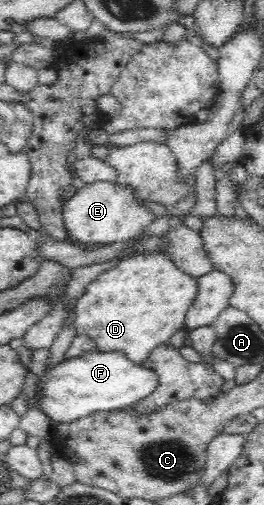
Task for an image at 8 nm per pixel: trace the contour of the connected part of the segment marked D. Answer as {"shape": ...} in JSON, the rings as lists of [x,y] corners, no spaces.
{"shape":[[[159,252],[131,255],[114,268],[99,274],[99,277],[87,286],[75,306],[74,327],[77,334],[95,340],[99,351],[121,350],[129,360],[141,365],[155,348],[169,343],[175,332],[185,329],[186,315],[197,297],[197,288],[197,278],[179,270],[169,255]]]}

